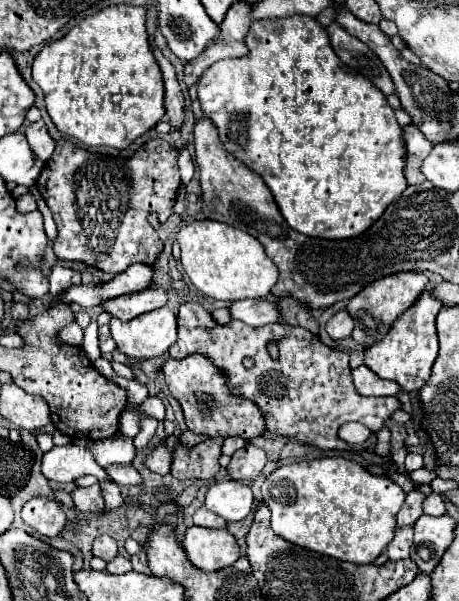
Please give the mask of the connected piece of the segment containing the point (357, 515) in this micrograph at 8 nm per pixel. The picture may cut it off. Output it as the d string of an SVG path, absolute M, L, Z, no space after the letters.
M341 456L281 466L265 478L261 490L263 502L271 510L275 534L307 550L355 564L371 564L393 540L395 514L405 496L391 478L375 476Z

